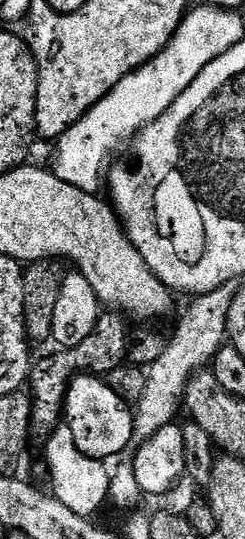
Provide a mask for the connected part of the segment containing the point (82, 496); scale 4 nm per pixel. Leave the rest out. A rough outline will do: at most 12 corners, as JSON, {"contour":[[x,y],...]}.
{"contour":[[68,425],[48,437],[51,492],[84,518],[108,494],[143,498],[132,465],[107,466],[77,450]]}

